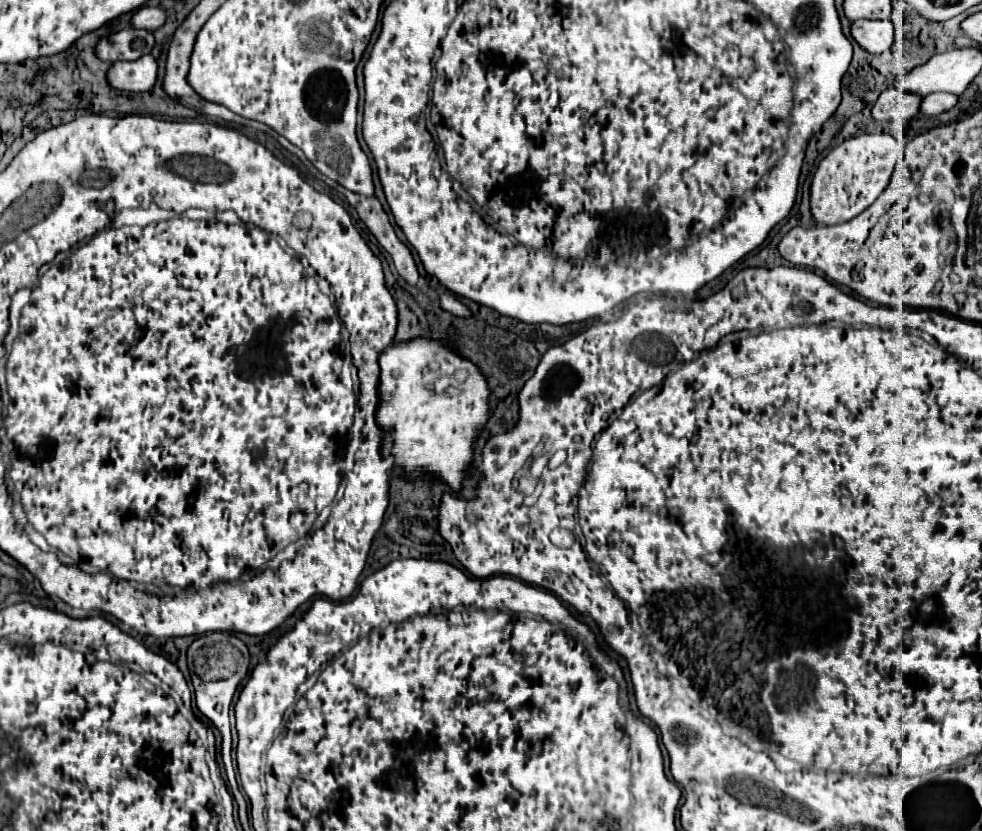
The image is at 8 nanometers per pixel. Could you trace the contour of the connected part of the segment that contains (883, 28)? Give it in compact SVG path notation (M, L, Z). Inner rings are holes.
M860 19L850 25L850 35L854 41L868 53L878 55L892 47L894 43L894 25L892 21L870 21Z

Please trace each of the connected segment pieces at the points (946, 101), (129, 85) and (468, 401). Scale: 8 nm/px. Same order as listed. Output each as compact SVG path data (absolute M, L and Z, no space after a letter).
M932 93L928 97L922 99L922 105L920 105L920 115L924 117L936 117L948 109L952 109L956 105L958 97L952 95L952 93Z
M152 55L140 57L136 61L118 61L108 69L106 79L110 79L110 87L118 91L144 93L150 91L156 83L156 59Z
M412 339L408 343L394 343L386 347L380 355L380 407L377 408L376 419L384 431L394 431L394 443L384 445L382 453L392 455L396 459L396 467L404 467L406 477L414 479L430 473L458 491L474 455L476 437L490 415L488 397L490 389L478 367L456 355L452 349L442 347L438 341Z

